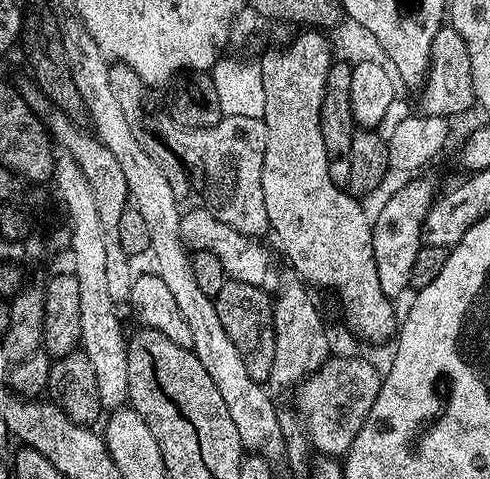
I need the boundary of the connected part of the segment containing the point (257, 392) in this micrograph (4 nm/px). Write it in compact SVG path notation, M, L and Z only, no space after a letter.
M84 28L64 31L67 43L69 67L75 80L75 88L83 98L85 114L93 121L96 137L119 160L123 168L123 177L127 179L127 188L131 205L143 216L147 223L147 232L151 232L149 250L157 261L155 272L167 284L175 304L179 304L179 312L183 312L183 320L191 327L191 349L194 356L207 368L207 376L215 380L215 388L219 388L219 396L223 396L223 404L227 404L227 412L231 412L231 420L239 432L239 440L246 451L270 460L285 458L285 441L279 428L279 406L269 399L270 391L262 383L251 380L247 372L247 364L243 364L243 356L239 356L239 348L231 344L231 336L227 336L223 324L219 321L219 312L215 312L213 299L195 284L195 268L190 251L181 239L182 207L171 192L171 183L163 176L160 168L155 168L155 160L143 152L143 146L133 135L134 123L123 112L123 104L115 100L115 92L111 92L111 76L109 75L110 59L89 37Z

